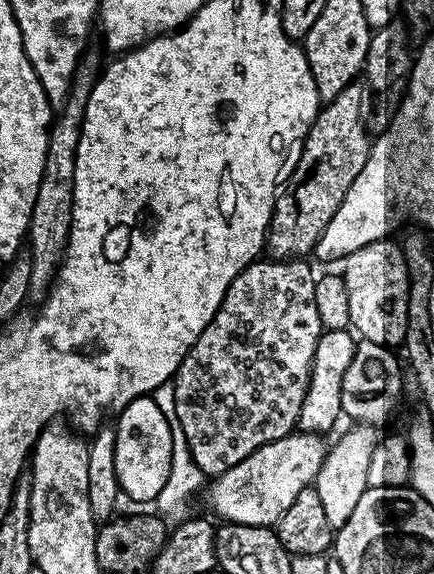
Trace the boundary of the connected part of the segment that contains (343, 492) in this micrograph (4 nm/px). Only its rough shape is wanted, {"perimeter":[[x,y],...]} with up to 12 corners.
{"perimeter":[[351,426],[329,444],[313,486],[328,525],[365,493],[379,428]]}

